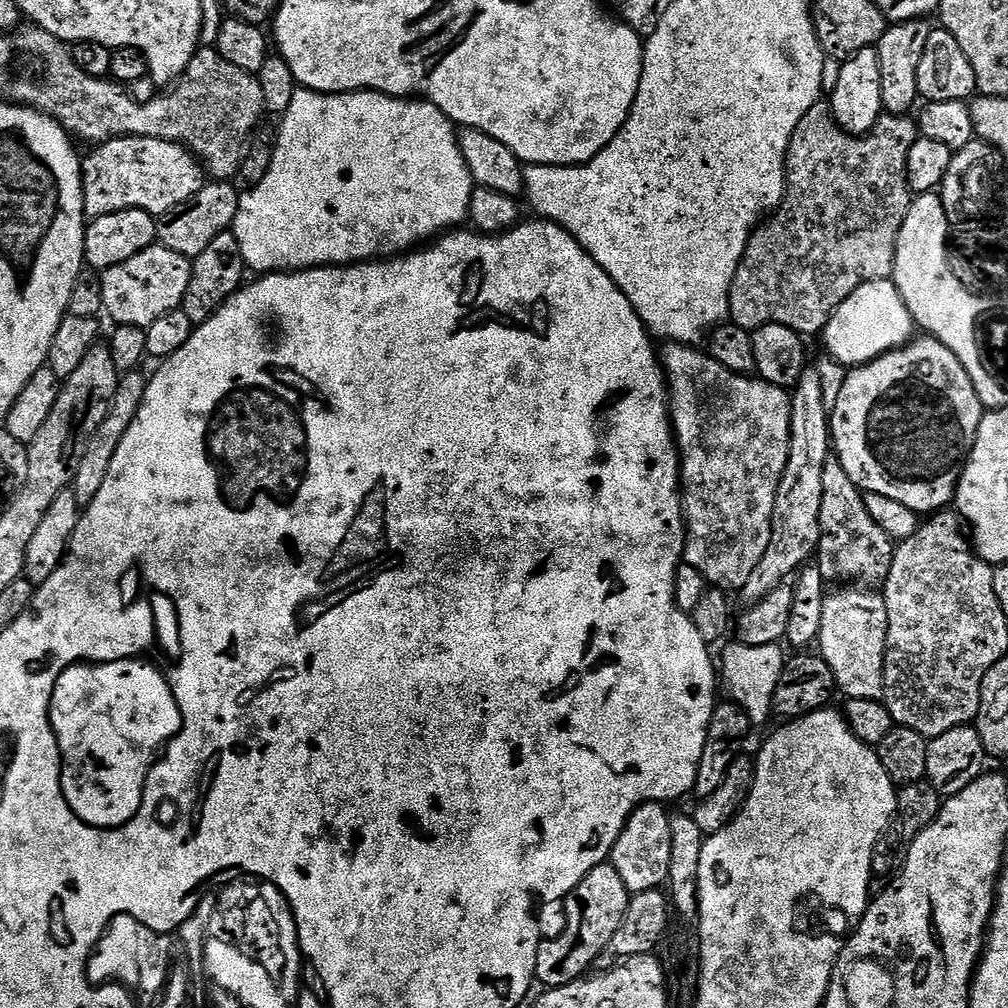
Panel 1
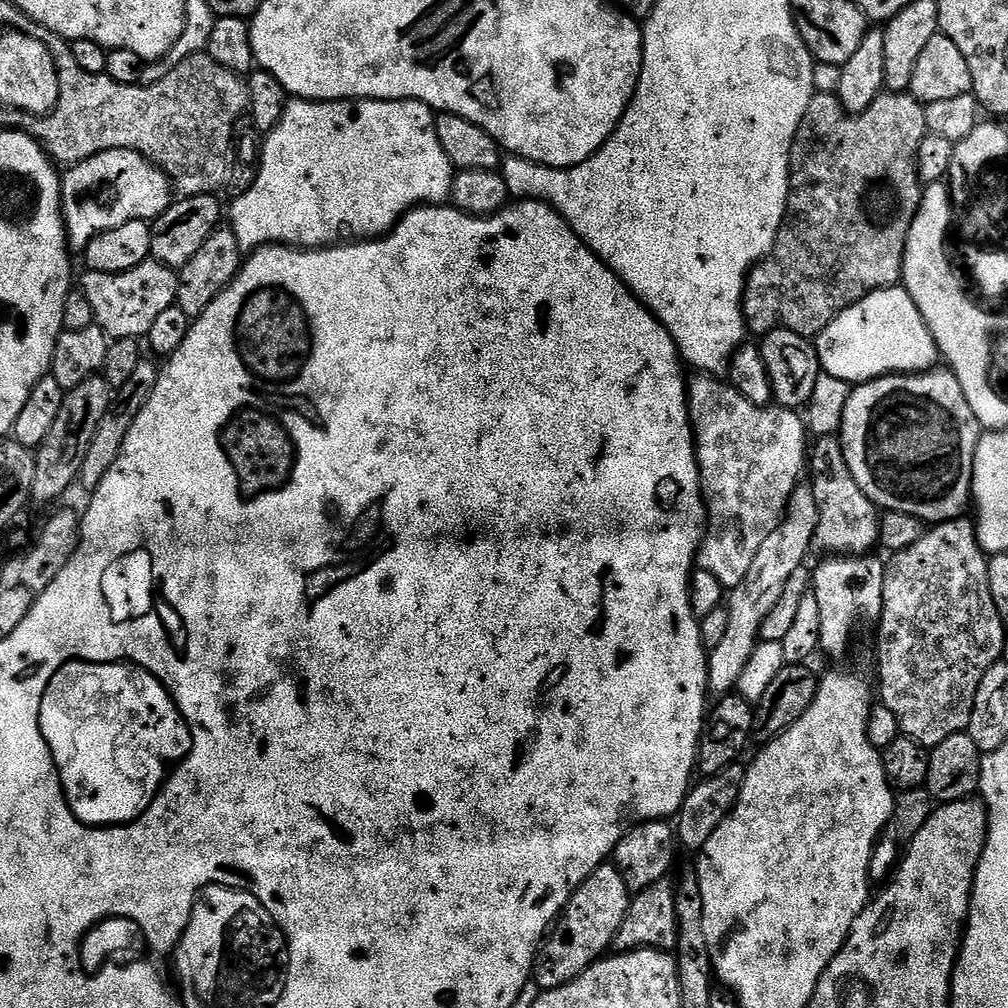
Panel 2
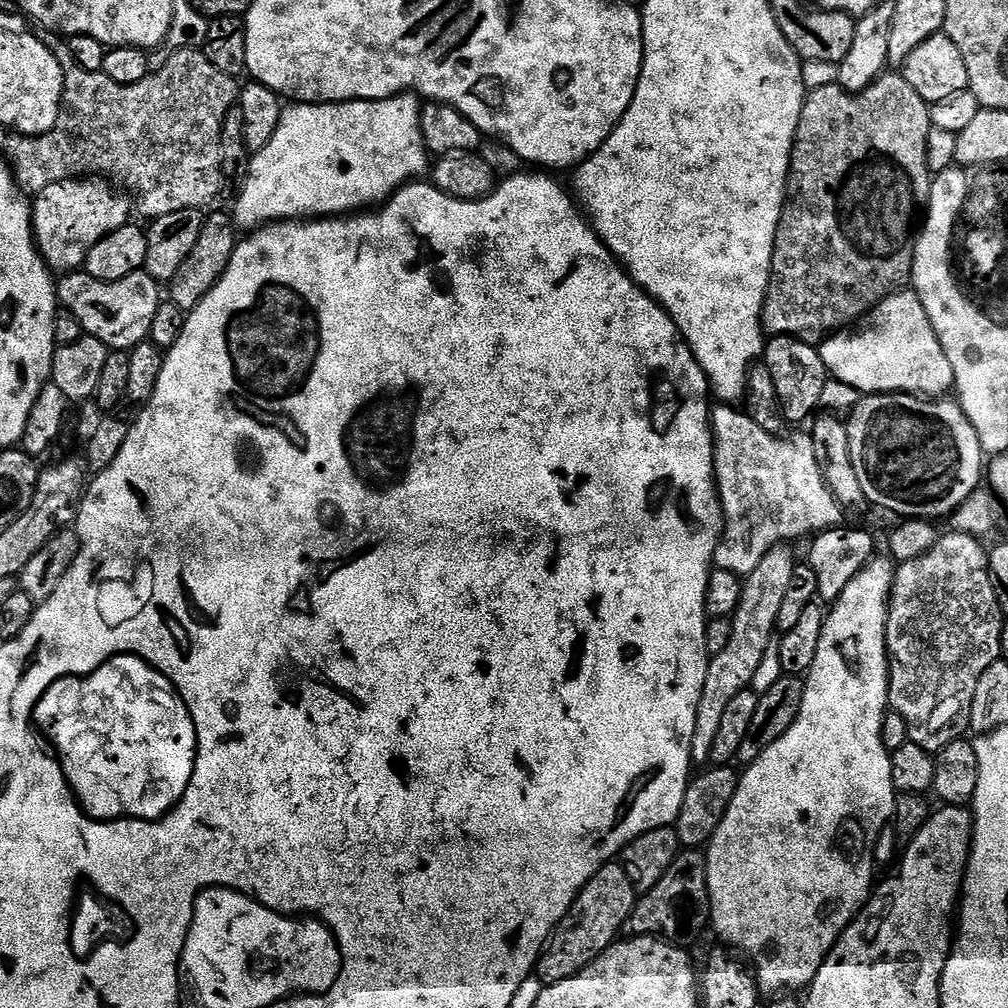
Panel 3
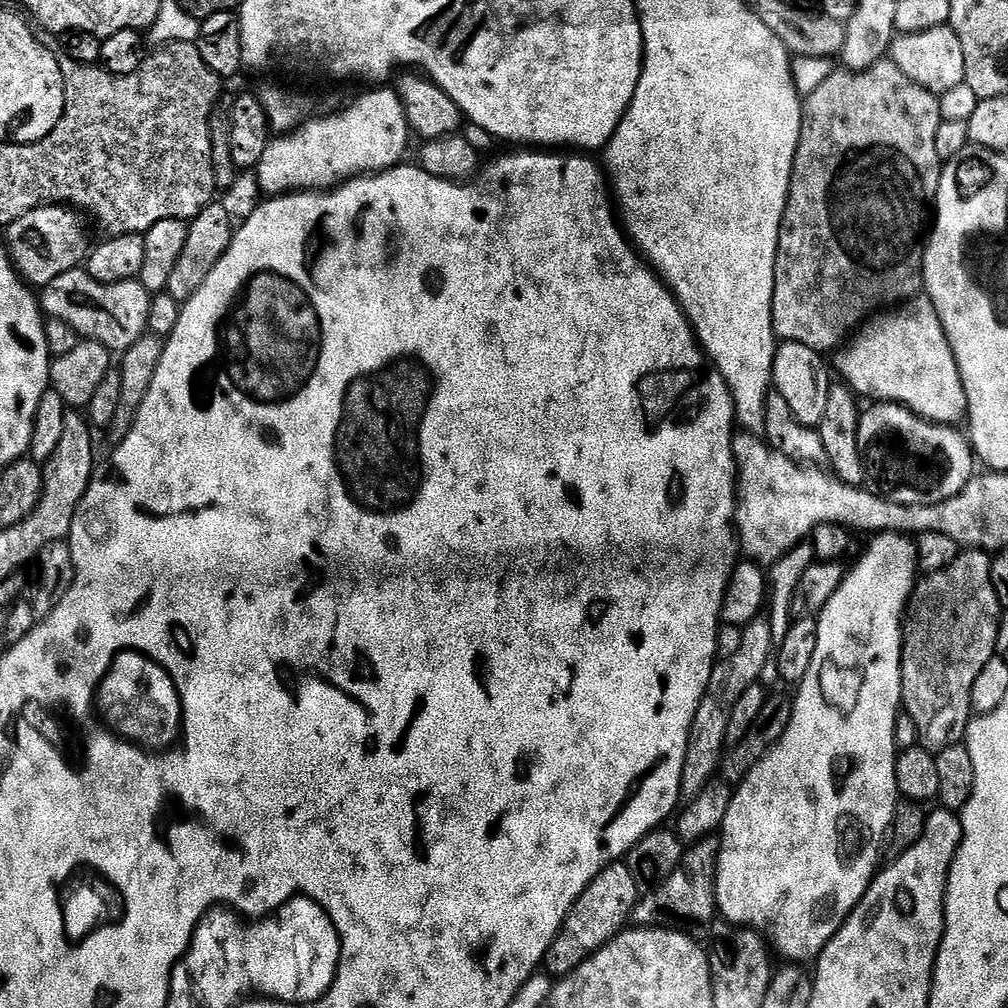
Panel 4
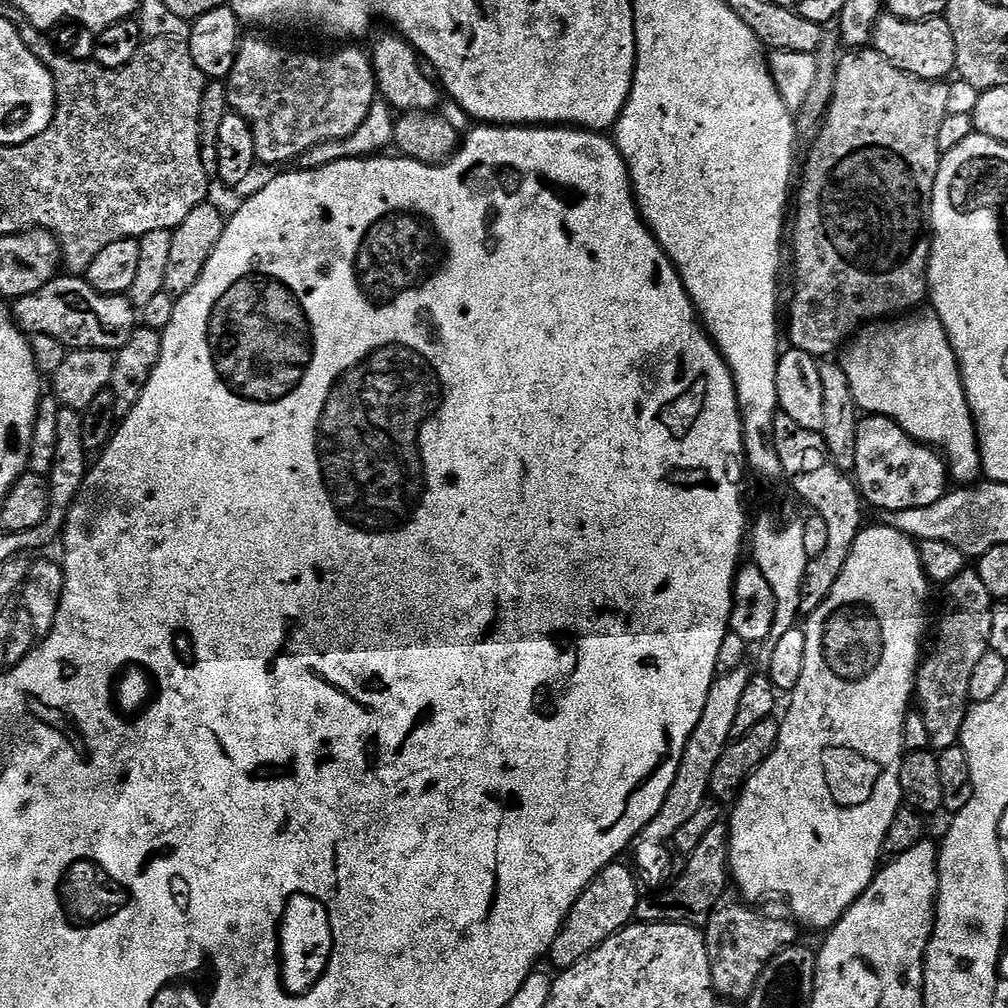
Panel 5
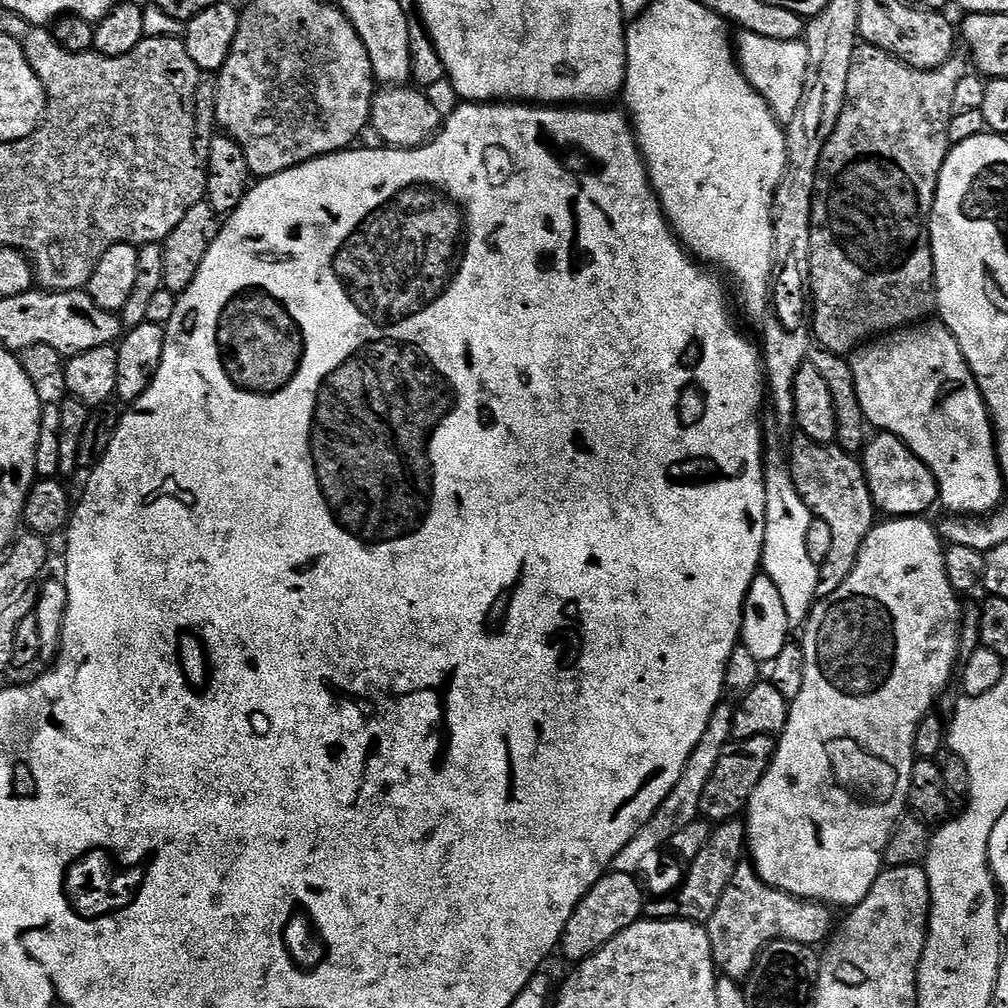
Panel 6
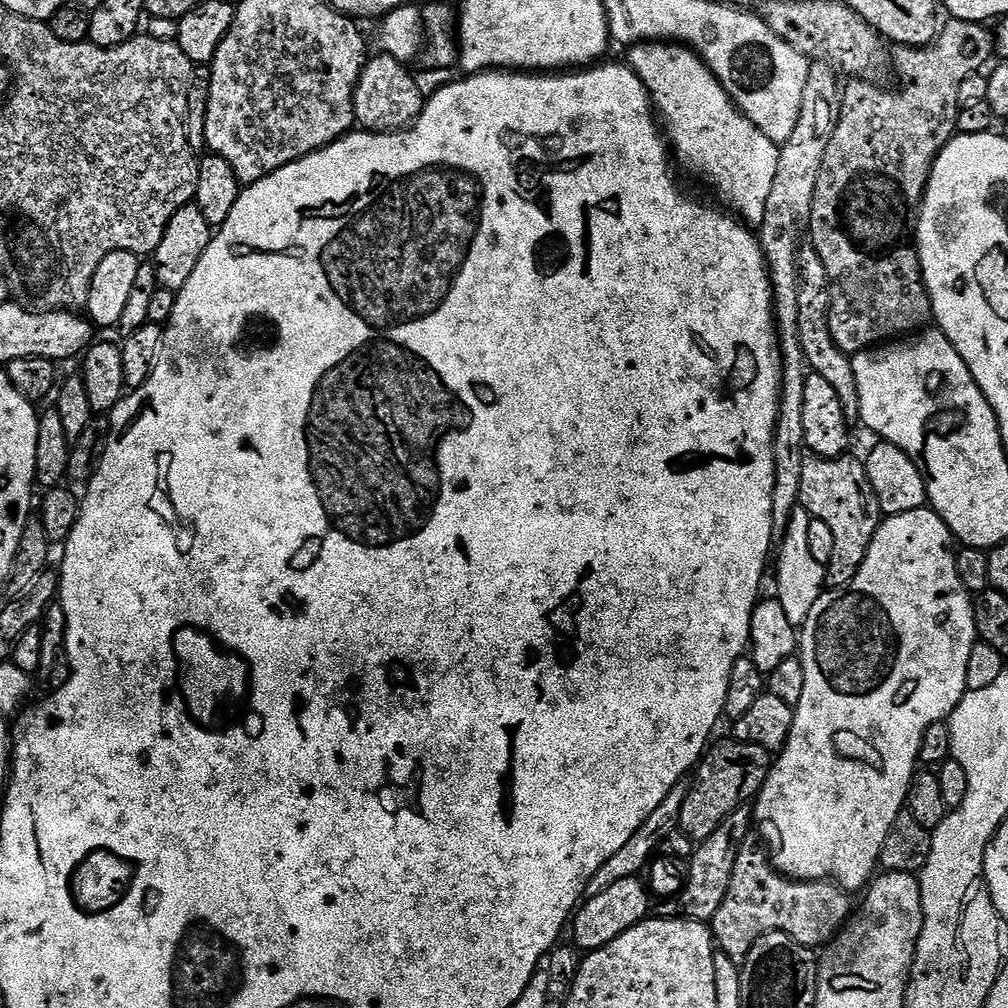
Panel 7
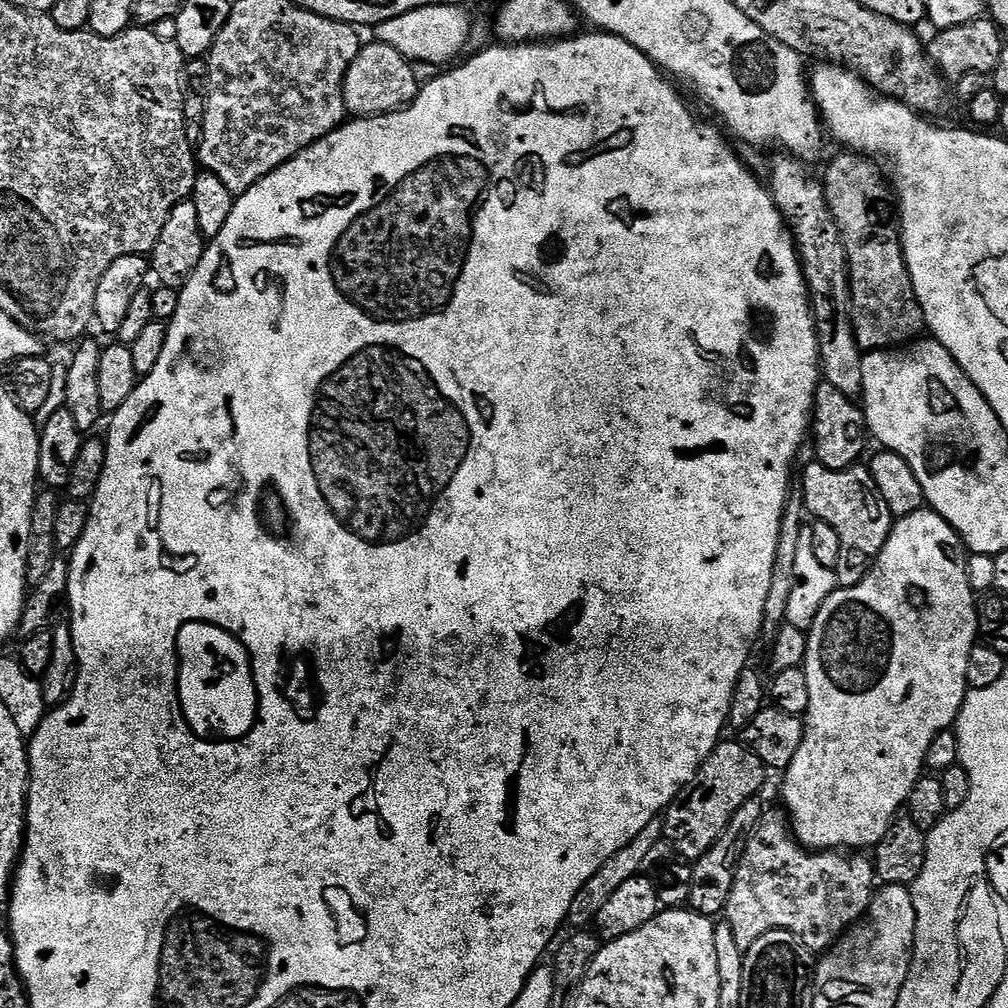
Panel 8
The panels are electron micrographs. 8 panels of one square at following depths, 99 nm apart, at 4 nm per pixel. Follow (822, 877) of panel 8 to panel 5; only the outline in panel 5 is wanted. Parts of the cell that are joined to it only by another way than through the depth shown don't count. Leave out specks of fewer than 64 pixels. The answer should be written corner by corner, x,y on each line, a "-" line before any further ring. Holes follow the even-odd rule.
725,895
724,899
718,902
710,922
703,929
704,941
712,964
712,989
717,997
724,999
725,996
728,1000
747,1002
770,958
797,943
797,925
791,919
775,920
772,916
763,916
752,909
755,907
751,903
733,896

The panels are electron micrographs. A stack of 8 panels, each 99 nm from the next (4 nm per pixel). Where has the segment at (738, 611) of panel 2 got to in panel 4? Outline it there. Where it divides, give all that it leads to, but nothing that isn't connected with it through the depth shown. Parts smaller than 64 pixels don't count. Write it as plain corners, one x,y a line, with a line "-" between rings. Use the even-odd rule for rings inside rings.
754,619
749,624
745,624
743,629
742,642
738,650
734,650
730,658
720,660
713,667
710,682
706,686
706,694
694,714
694,722
686,746
686,762
682,766
681,797
696,796
721,771
728,744
726,726
730,726
730,713
738,703
738,698
742,698
742,693
758,683
767,660
774,656
771,619

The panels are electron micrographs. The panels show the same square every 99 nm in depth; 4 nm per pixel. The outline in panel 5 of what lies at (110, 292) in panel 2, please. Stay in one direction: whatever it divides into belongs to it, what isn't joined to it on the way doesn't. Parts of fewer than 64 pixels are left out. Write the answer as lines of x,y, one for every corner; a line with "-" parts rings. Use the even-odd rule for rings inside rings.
60,274
51,280
42,290
34,294
26,294
11,305
10,311
21,332
25,334
50,334
50,338
58,338
69,350
78,348
106,348
115,350
122,347
130,338
130,334
138,326
138,309
127,295
107,296
94,286
88,284
87,279
76,274

